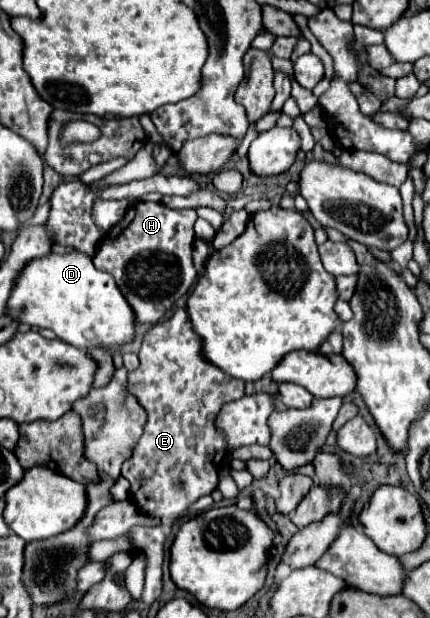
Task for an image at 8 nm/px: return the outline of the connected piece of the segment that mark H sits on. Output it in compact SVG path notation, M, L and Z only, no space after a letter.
M135 202L123 222L115 224L101 240L93 262L95 268L115 278L121 294L131 304L135 322L159 322L195 282L197 270L193 266L191 250L195 242L193 224L195 210L167 210L161 202Z

